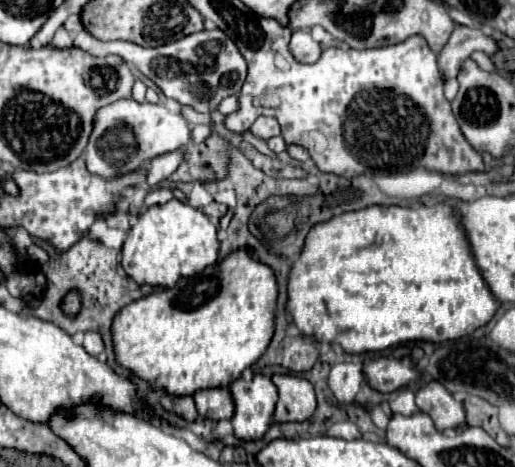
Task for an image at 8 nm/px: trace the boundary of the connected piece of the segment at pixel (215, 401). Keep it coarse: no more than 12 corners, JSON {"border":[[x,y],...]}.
{"border":[[227,388],[193,394],[199,416],[231,420],[233,398]]}

